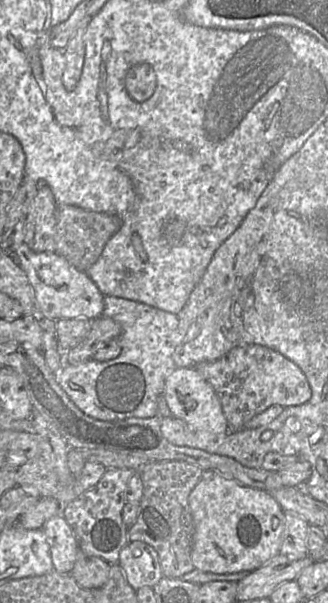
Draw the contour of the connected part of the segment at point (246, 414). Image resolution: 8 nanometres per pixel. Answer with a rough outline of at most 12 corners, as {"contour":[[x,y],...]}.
{"contour":[[235,347],[194,368],[218,396],[230,431],[270,406],[312,396],[275,350]]}

